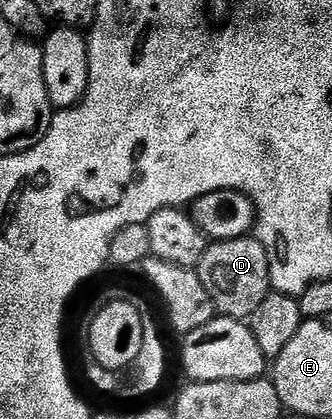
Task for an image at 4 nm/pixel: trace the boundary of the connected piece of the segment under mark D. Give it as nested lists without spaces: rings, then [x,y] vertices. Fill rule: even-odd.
[[[251,235],[209,243],[194,270],[202,278],[202,286],[206,286],[206,294],[210,294],[217,313],[235,320],[247,321],[251,318],[262,298],[266,298],[274,288],[270,278],[268,249]]]

